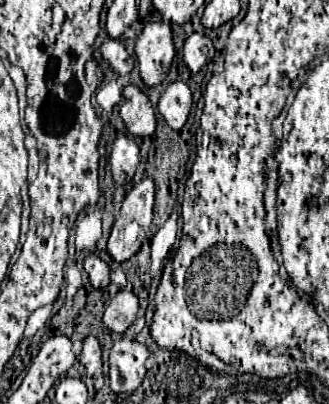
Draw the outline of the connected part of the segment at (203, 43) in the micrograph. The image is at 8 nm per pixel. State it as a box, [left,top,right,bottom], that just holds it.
[184,33,214,73]

